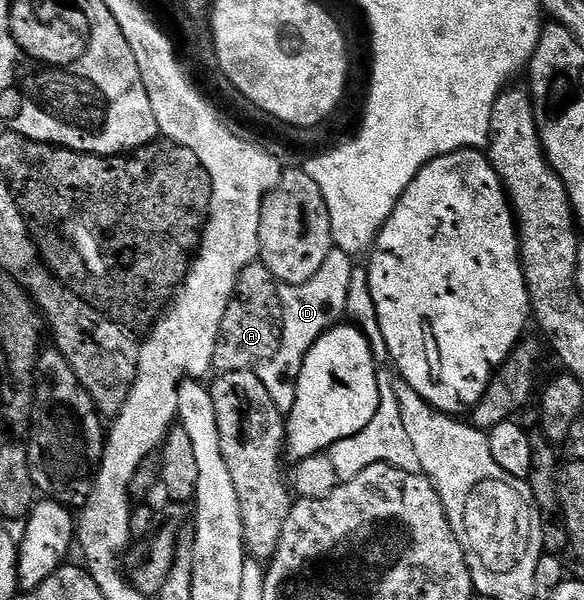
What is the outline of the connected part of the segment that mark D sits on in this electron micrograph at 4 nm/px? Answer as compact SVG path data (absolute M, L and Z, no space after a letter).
M333 248L326 260L318 269L317 275L306 283L280 285L279 299L282 301L282 310L286 329L282 349L274 361L264 365L258 373L266 391L270 393L271 401L278 407L280 413L287 414L293 409L296 398L296 381L301 373L302 363L310 351L310 347L323 335L326 330L337 324L347 312L346 296L350 287L350 276L356 268L351 254Z

